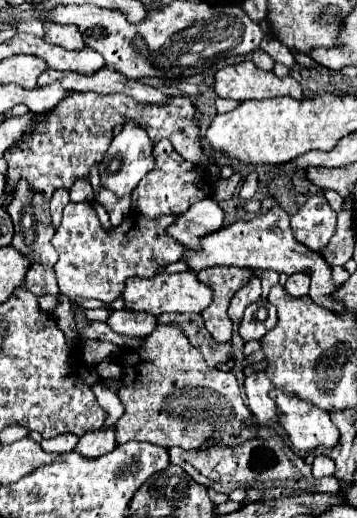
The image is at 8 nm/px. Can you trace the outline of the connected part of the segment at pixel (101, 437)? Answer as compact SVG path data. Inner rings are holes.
M105 427L105 429L85 433L79 439L75 451L79 451L81 455L87 455L87 457L101 457L103 453L109 453L115 447L117 447L115 427Z

